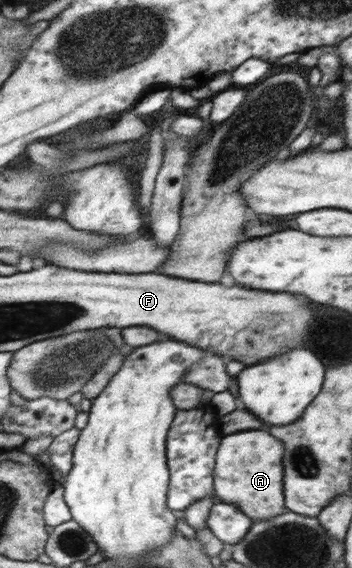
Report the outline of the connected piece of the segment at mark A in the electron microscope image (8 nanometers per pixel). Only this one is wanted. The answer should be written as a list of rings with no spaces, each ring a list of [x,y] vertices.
[[[265,430],[224,435],[219,445],[219,468],[214,468],[214,496],[218,502],[237,505],[255,522],[289,512],[283,504],[283,450],[286,448],[281,441]]]

